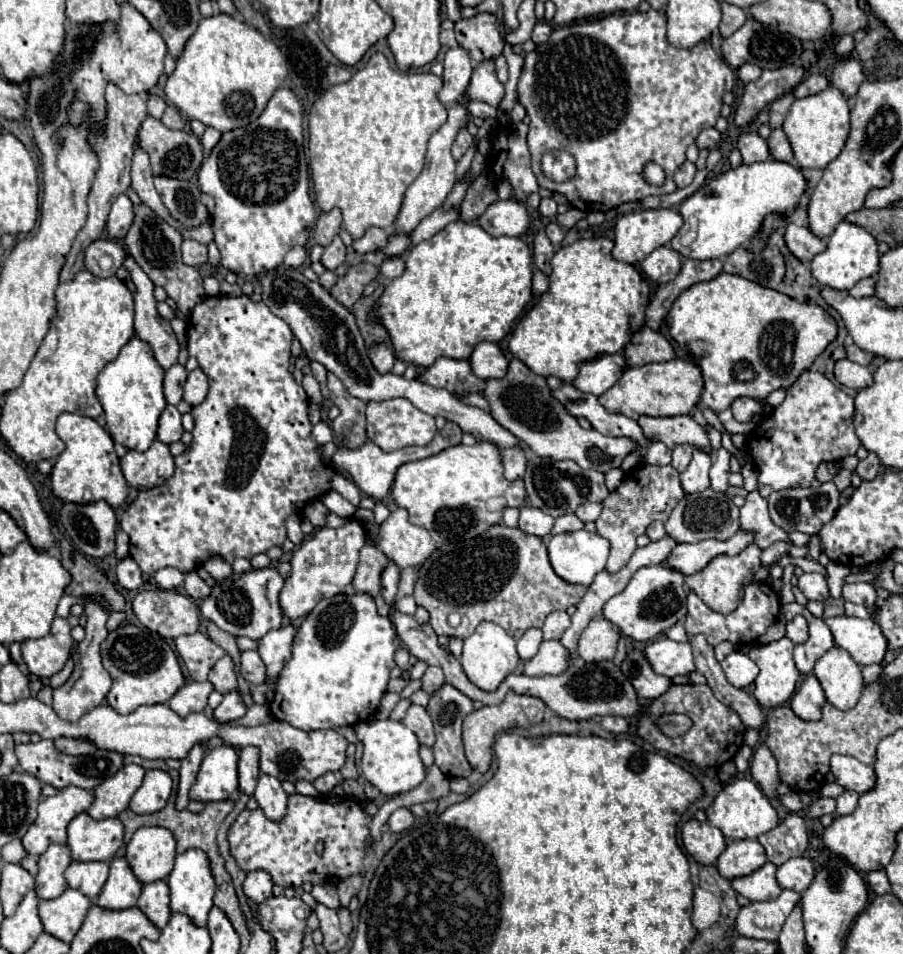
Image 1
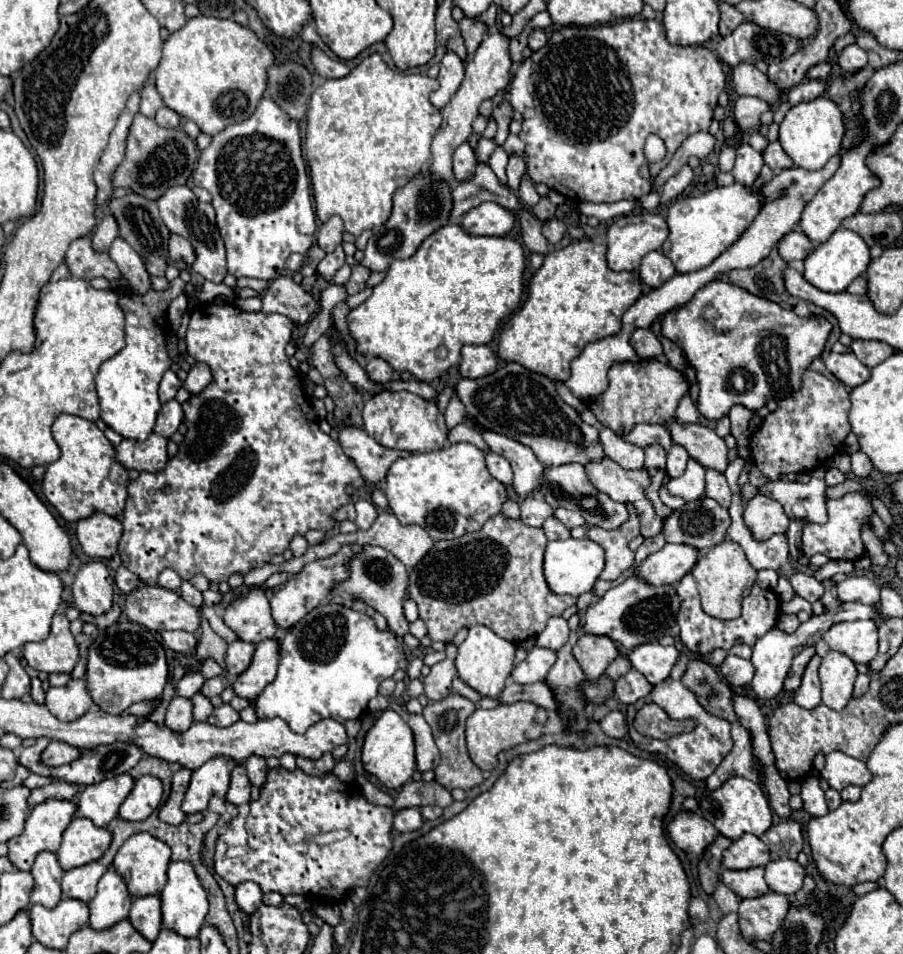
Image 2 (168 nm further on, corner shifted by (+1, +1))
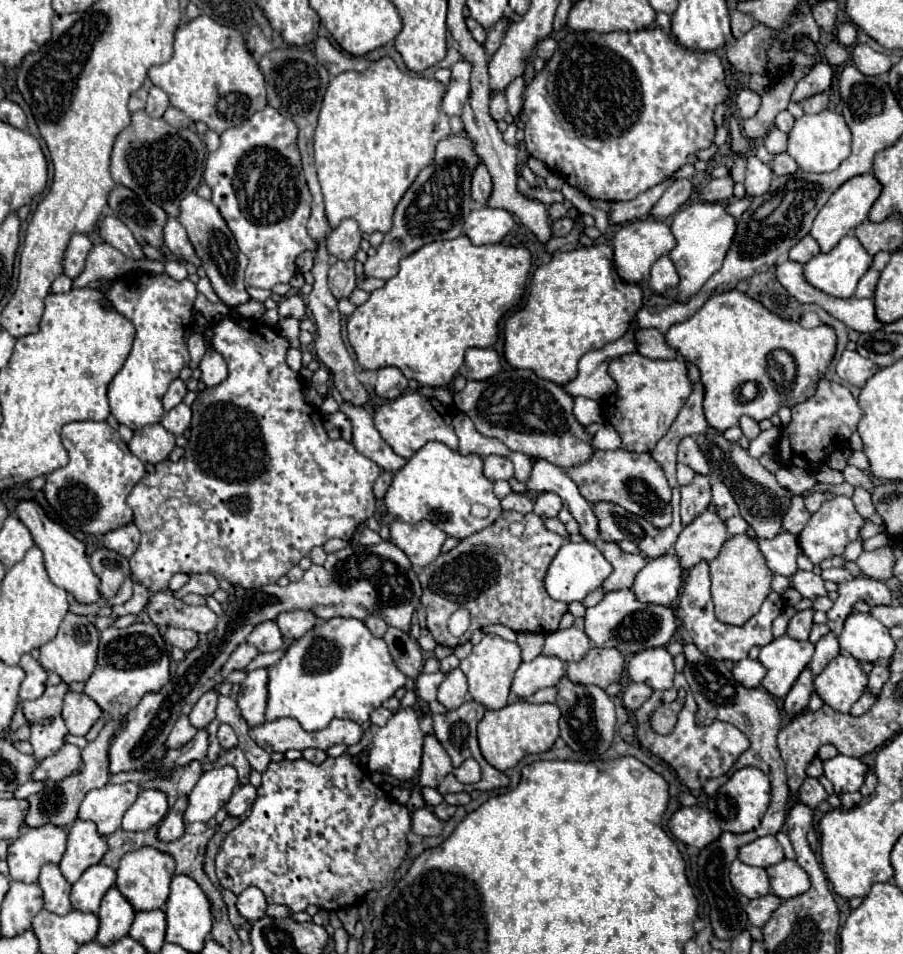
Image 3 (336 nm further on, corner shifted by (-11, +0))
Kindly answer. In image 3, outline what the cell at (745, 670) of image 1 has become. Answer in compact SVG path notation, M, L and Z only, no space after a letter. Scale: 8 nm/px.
M745 658L745 660L739 660L735 662L733 666L733 676L739 684L743 684L745 688L757 688L765 676L765 668L759 660L751 660L751 658Z

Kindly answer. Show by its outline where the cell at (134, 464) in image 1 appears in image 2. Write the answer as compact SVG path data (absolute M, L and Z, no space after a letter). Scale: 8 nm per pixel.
M151 433L145 441L133 441L133 439L123 439L121 445L117 447L115 459L125 467L125 469L135 469L135 471L147 471L147 473L159 473L165 469L169 455L167 455L167 439Z

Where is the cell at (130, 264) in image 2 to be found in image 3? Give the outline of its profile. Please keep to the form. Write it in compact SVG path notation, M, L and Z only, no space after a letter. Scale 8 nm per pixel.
M105 216L99 224L97 234L103 238L103 242L111 244L119 252L123 252L127 258L133 258L133 260L143 258L141 246L137 244L137 240L129 232L129 228L121 220L117 220L115 216Z

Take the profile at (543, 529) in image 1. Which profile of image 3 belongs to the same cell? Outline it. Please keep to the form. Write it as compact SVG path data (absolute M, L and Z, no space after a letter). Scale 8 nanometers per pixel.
M543 492L543 494L537 496L537 500L535 500L535 514L541 520L557 516L559 510L561 510L561 498L555 492Z

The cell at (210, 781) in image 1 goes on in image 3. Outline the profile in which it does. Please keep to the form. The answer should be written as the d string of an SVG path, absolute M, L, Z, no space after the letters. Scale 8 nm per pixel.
M231 766L203 772L193 792L187 796L187 810L183 814L185 826L191 822L209 822L219 808L227 804L237 786L237 772Z

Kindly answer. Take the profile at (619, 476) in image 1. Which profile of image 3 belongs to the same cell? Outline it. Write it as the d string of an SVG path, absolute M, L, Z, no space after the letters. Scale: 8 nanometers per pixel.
M595 450L585 464L565 468L565 474L579 486L581 496L591 504L613 502L623 506L627 512L643 516L655 528L665 528L671 524L671 488L661 472L661 466L651 454L637 454L619 450Z

